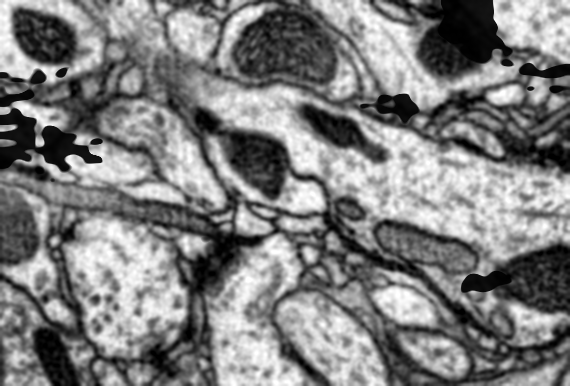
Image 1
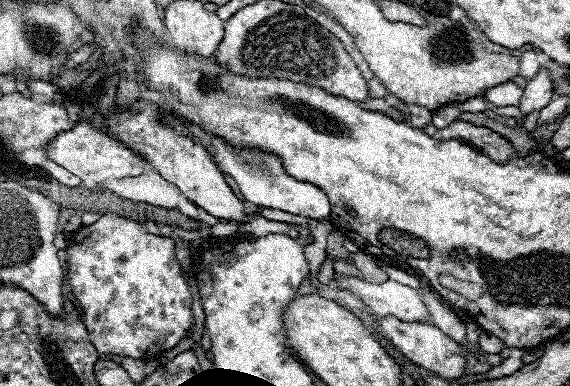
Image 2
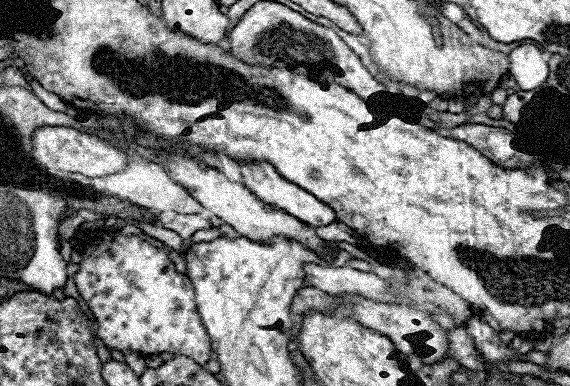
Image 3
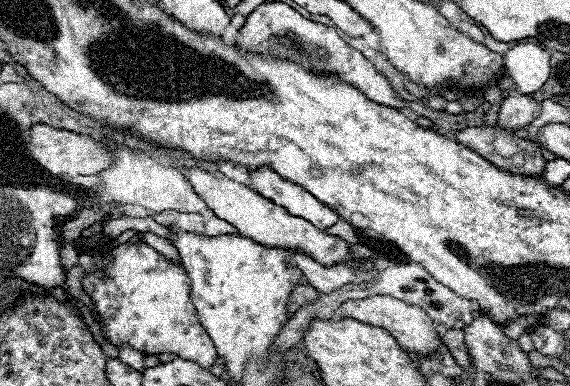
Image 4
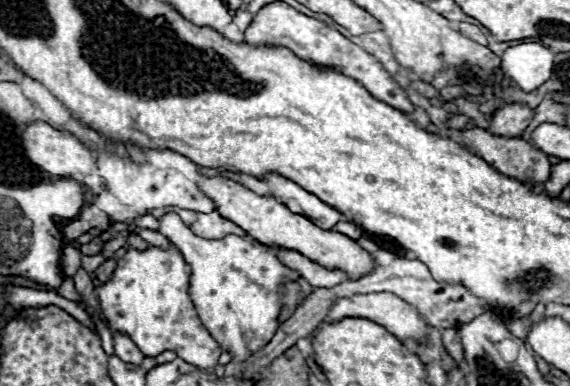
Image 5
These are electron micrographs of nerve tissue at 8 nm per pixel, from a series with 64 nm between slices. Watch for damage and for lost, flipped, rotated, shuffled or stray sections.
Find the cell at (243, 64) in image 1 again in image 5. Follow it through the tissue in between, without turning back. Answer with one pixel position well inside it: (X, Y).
(277, 25)

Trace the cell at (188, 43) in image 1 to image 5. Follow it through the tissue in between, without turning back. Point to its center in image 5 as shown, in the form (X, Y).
(202, 3)

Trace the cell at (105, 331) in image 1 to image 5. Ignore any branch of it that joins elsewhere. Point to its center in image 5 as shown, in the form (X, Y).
(148, 299)

